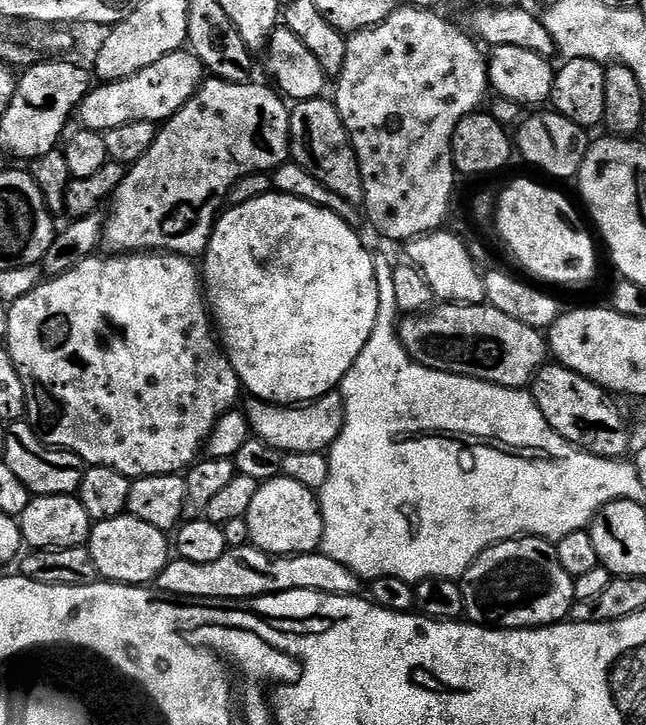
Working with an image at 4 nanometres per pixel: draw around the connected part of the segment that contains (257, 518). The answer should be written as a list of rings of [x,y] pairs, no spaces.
[[[283,474],[261,483],[246,519],[251,547],[261,548],[272,556],[300,556],[304,552],[315,552],[324,537],[324,519],[317,493]]]

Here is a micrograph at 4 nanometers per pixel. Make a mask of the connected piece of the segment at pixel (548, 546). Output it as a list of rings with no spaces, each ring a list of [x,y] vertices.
[[[521,536],[514,540],[503,540],[485,550],[462,577],[464,590],[464,611],[473,624],[494,628],[546,628],[569,619],[574,594],[575,579],[558,562],[556,545],[553,541],[542,540],[539,536]]]

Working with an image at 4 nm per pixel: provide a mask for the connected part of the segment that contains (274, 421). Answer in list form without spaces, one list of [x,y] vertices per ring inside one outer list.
[[[339,391],[327,392],[320,400],[303,406],[270,404],[267,400],[255,398],[247,401],[246,415],[255,439],[274,446],[282,453],[323,452],[327,453],[344,425],[344,399]]]

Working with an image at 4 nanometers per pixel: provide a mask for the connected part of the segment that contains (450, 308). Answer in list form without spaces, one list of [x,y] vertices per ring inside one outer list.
[[[487,302],[483,304],[437,303],[419,316],[404,316],[398,324],[398,335],[410,358],[417,360],[422,366],[439,372],[469,376],[503,388],[527,389],[550,356],[548,342],[541,329],[526,326],[526,322],[518,322],[518,318],[510,318],[510,314],[502,314],[502,310],[492,307]]]

